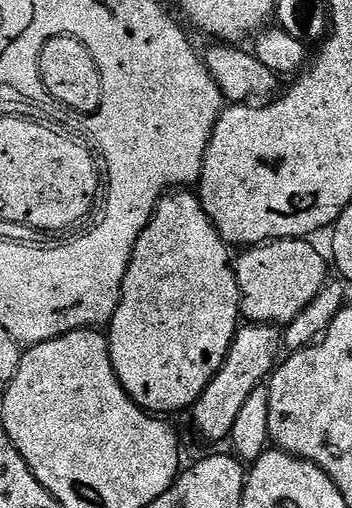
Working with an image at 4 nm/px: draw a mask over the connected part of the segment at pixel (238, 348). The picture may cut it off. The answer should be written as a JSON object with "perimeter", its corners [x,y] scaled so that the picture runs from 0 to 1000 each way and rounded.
{"perimeter":[[[705,634],[673,644],[636,717],[540,805],[545,835],[574,864],[614,874],[622,866],[645,868],[656,860],[665,831],[676,831],[676,815],[688,809],[699,783],[741,764],[787,722],[784,691],[798,691],[798,661],[798,648],[767,638]]]}

